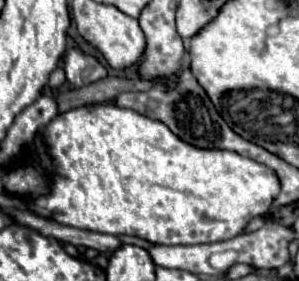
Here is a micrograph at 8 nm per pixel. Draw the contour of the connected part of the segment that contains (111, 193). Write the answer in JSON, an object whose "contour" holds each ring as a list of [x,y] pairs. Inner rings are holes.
{"contour":[[[116,105],[72,109],[54,117],[42,133],[56,163],[56,177],[52,193],[32,201],[32,209],[36,215],[50,217],[60,225],[116,237],[140,237],[154,245],[214,243],[240,235],[254,217],[270,213],[280,191],[278,175],[266,165],[236,151],[194,147],[178,139],[164,123]]]}

